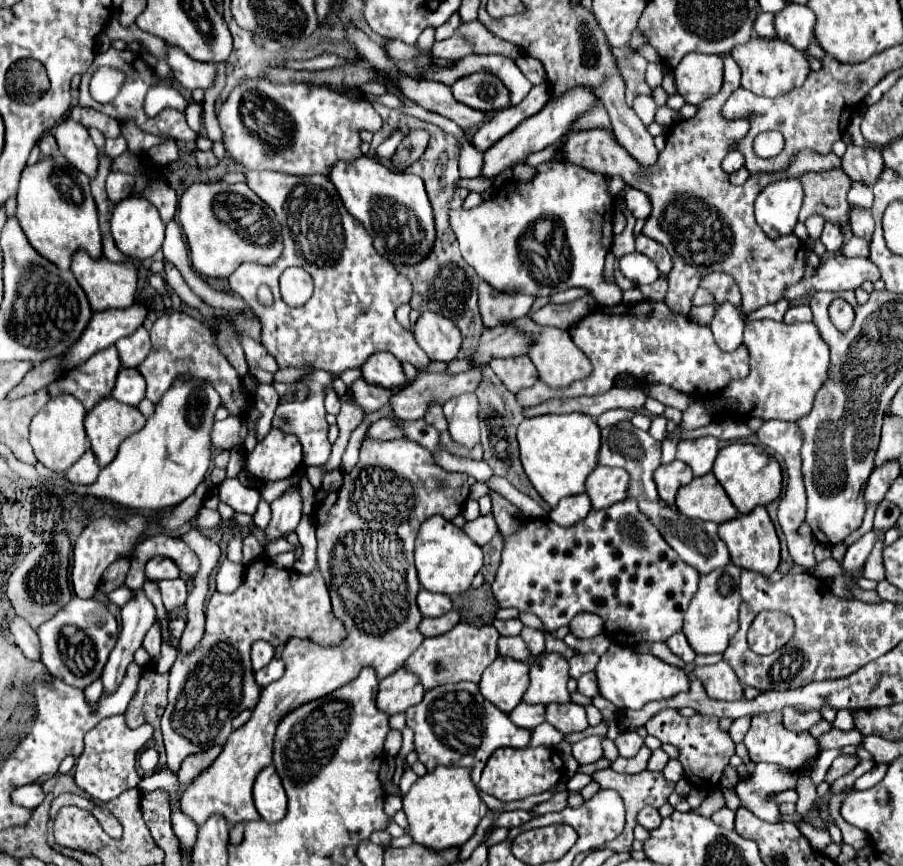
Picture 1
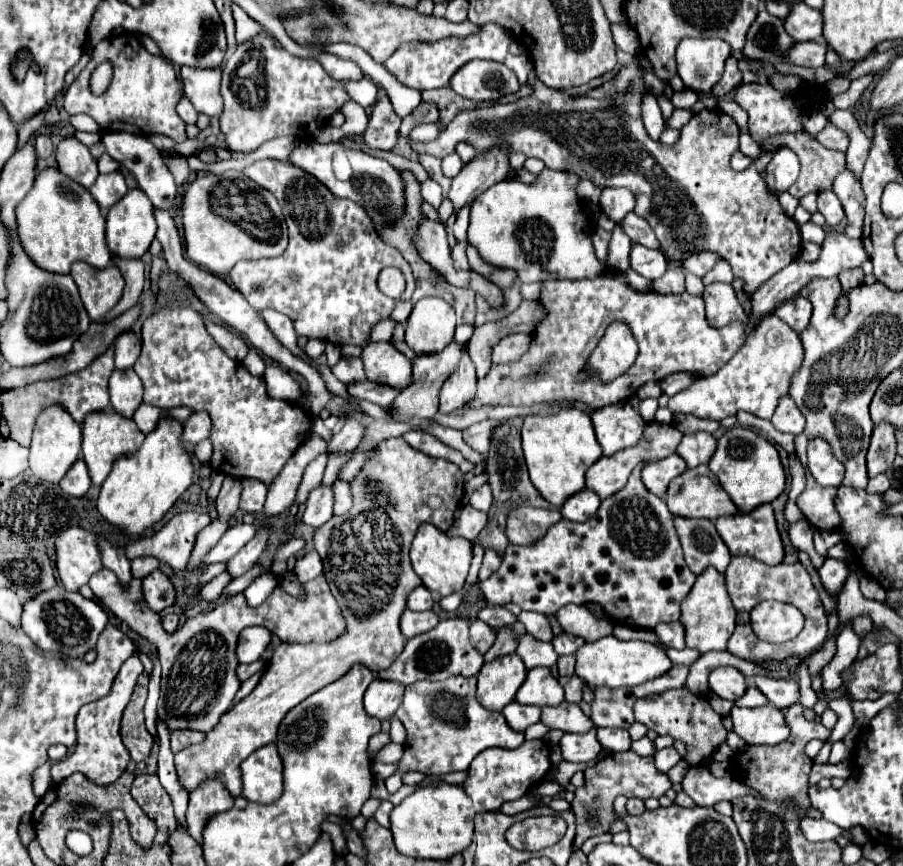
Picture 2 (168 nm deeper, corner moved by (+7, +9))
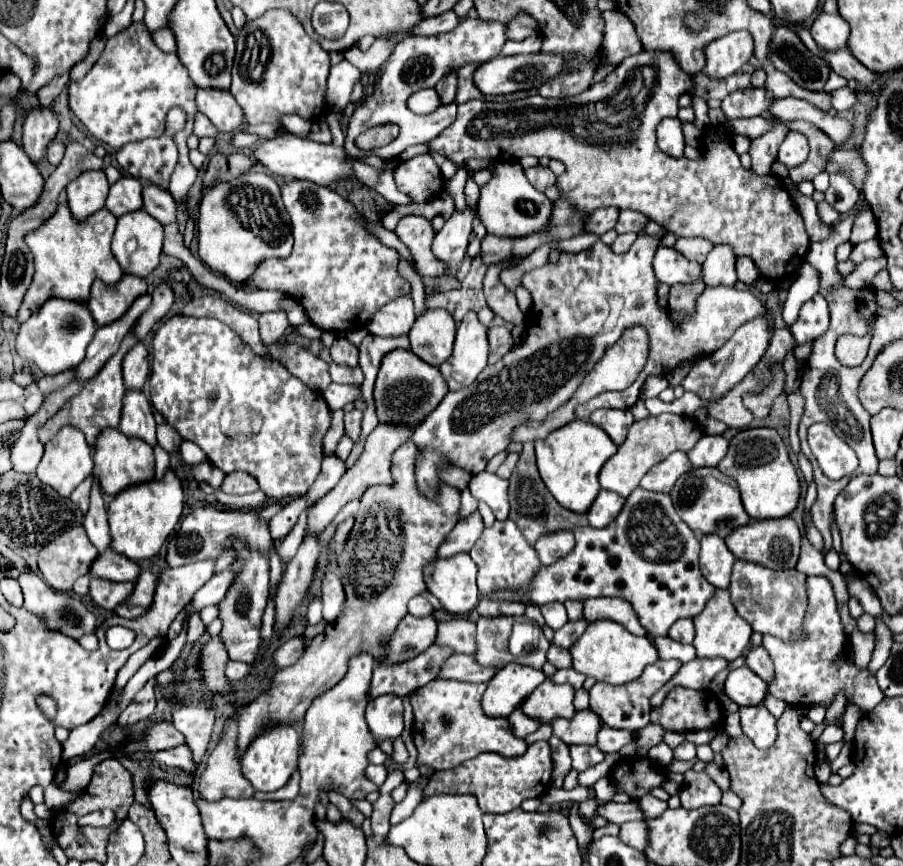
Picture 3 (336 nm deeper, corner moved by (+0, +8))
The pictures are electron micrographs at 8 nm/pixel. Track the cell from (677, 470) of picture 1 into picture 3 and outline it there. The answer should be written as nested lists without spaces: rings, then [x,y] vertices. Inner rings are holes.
[[[676,451],[668,455],[662,463],[652,467],[640,481],[640,487],[646,491],[658,491],[658,493],[670,493],[676,479],[692,469],[686,453]]]

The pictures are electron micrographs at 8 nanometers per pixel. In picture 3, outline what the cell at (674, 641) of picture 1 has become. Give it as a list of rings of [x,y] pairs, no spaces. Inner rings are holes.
[[[680,619],[676,621],[672,627],[670,627],[670,633],[668,633],[674,641],[678,643],[692,643],[694,641],[694,625],[692,625],[692,619]]]

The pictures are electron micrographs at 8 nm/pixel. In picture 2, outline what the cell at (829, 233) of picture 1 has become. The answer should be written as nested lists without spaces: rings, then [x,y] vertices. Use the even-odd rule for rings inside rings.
[[[821,190],[819,192],[817,210],[827,218],[829,228],[837,228],[845,218],[845,210],[843,210],[843,206],[841,206],[841,202],[833,190]]]

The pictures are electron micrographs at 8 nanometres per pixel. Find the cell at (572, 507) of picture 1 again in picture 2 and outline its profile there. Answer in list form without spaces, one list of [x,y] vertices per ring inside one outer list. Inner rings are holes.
[[[581,490],[565,502],[565,506],[561,508],[561,514],[563,518],[573,522],[585,522],[597,514],[599,504],[601,504],[601,498],[593,490]]]

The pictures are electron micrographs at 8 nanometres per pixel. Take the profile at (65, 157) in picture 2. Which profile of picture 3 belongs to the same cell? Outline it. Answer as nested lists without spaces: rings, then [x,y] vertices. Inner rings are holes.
[[[102,169],[98,171],[82,171],[72,183],[68,183],[68,205],[72,215],[78,221],[84,221],[88,215],[104,207],[108,195],[108,181]]]

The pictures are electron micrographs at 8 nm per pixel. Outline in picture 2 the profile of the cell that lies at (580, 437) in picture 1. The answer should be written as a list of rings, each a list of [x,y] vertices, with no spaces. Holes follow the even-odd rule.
[[[577,408],[561,410],[559,414],[549,416],[527,416],[521,434],[531,482],[541,492],[541,496],[557,508],[561,508],[567,498],[585,488],[587,468],[603,456],[593,434],[593,424],[589,422],[589,414]]]

